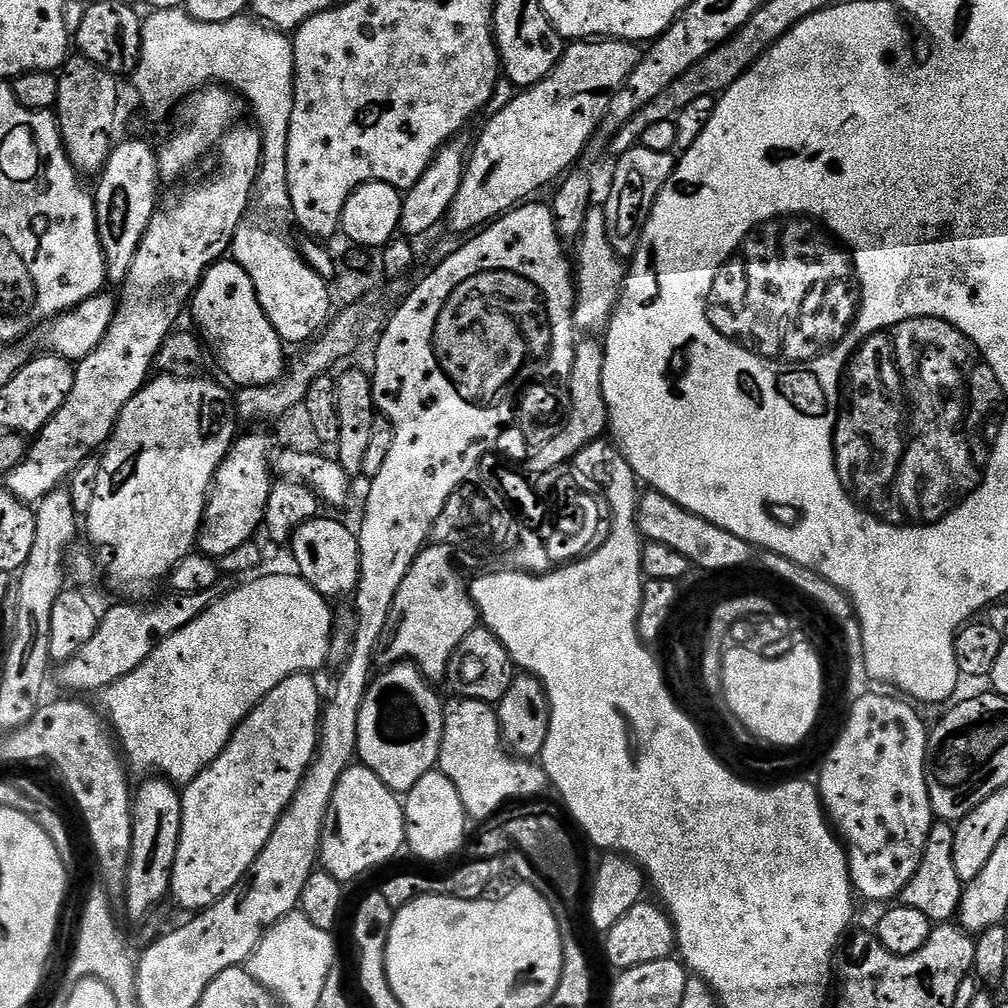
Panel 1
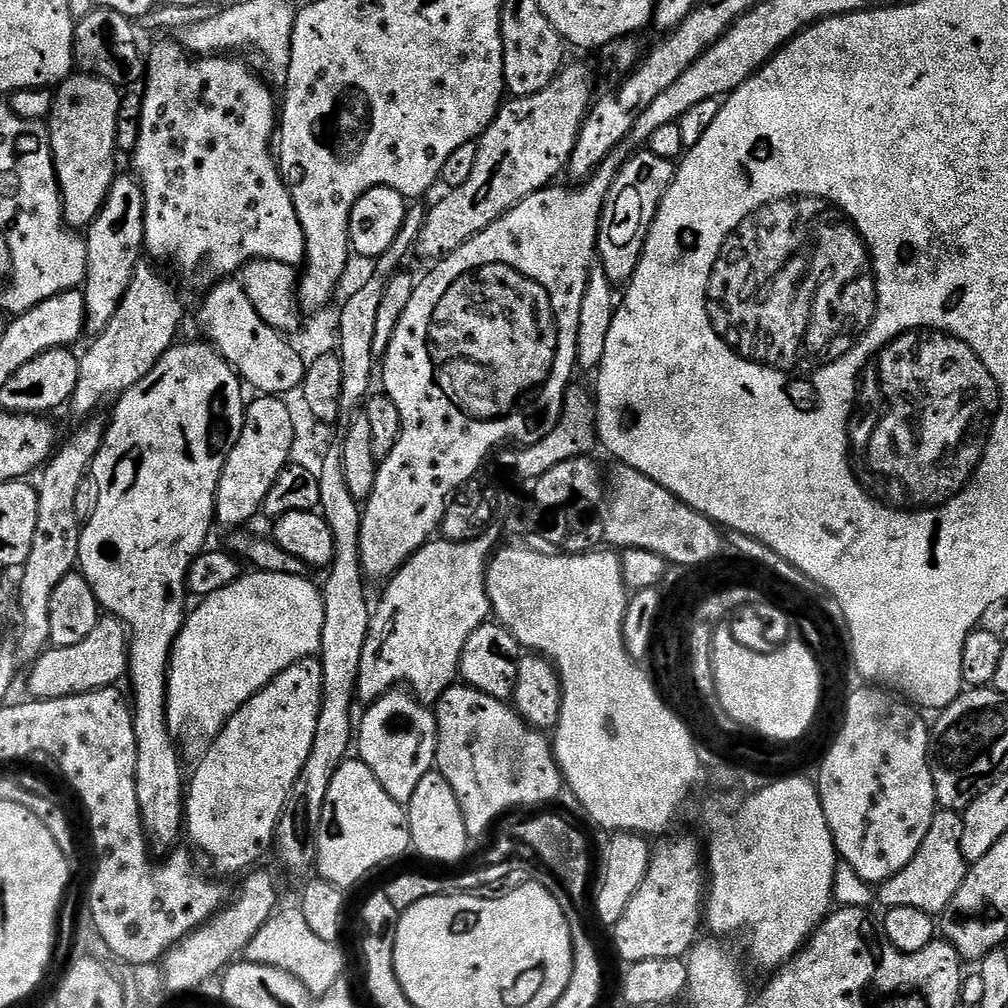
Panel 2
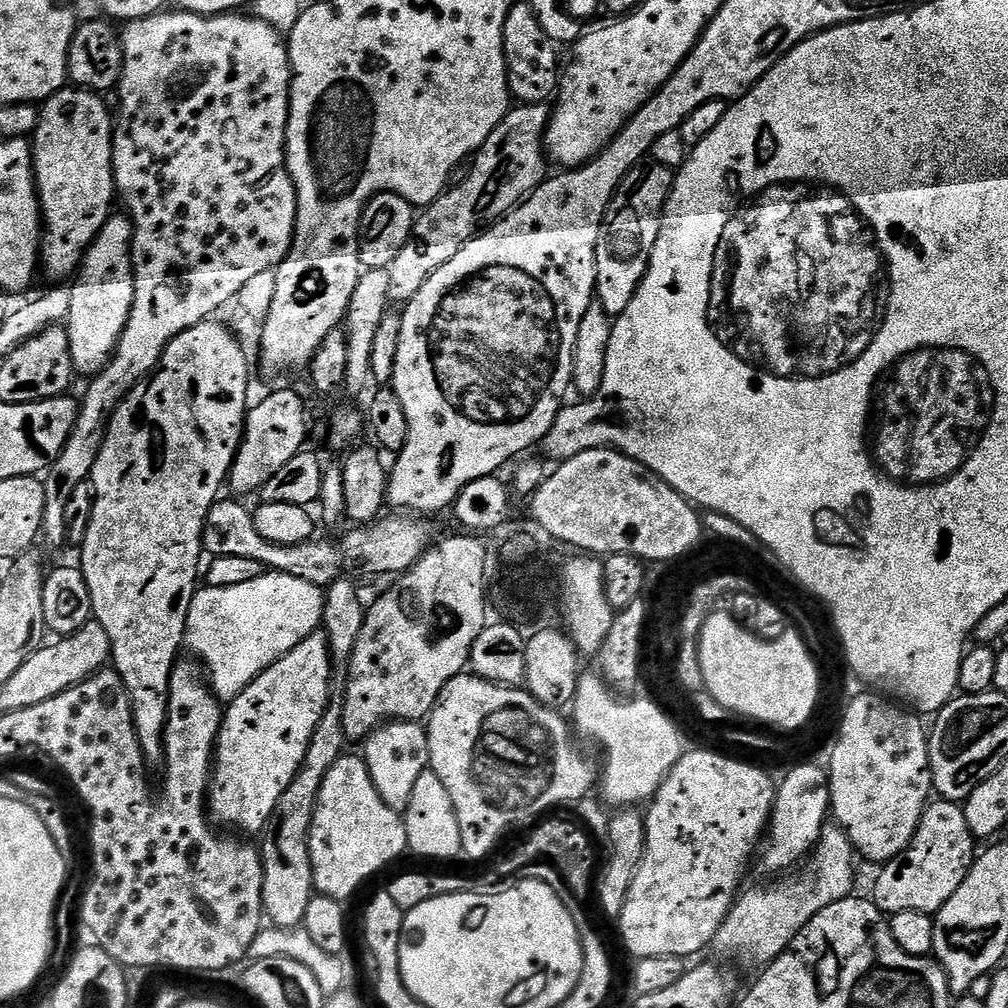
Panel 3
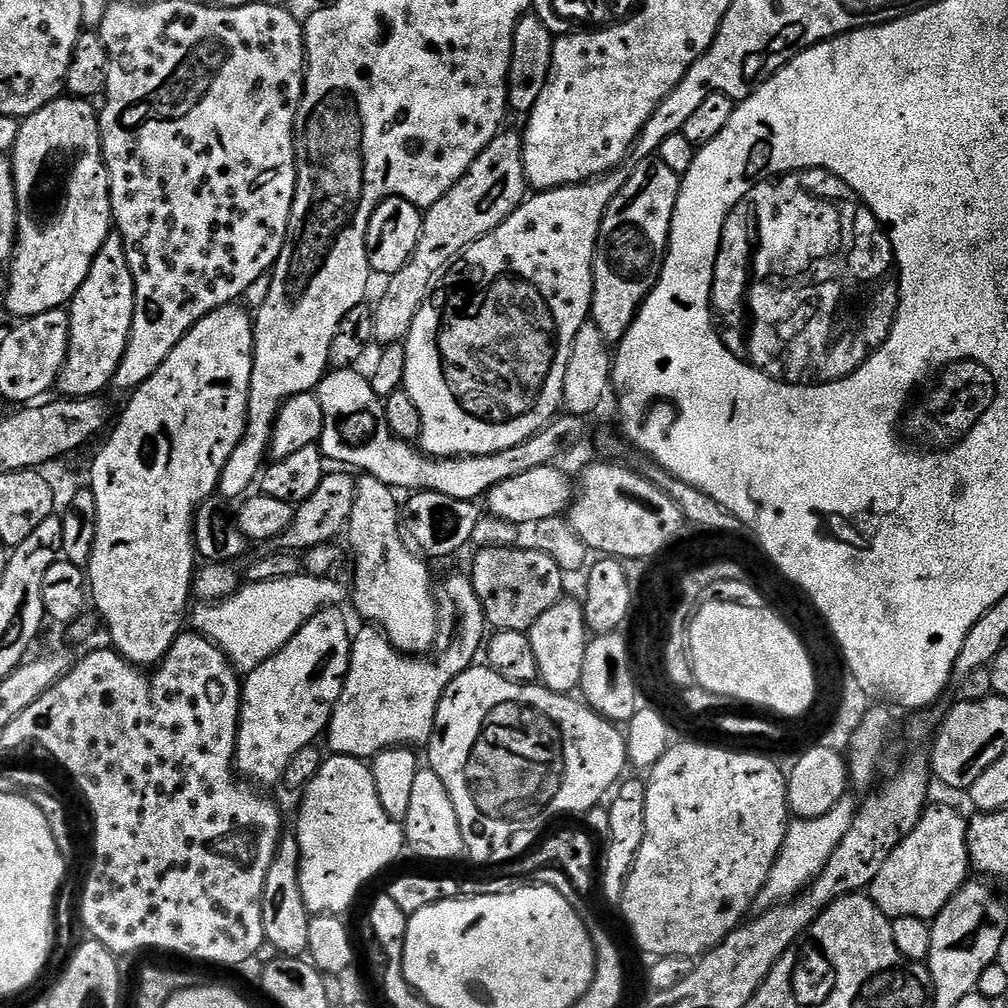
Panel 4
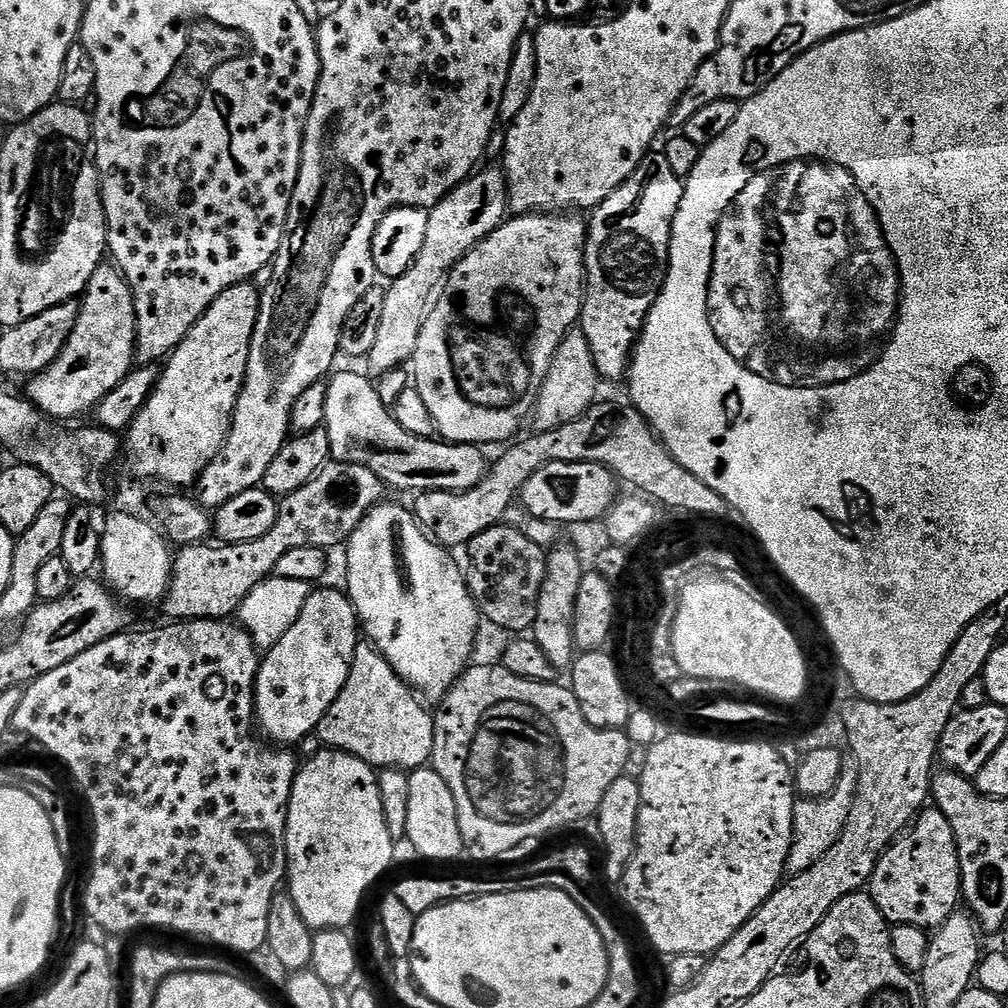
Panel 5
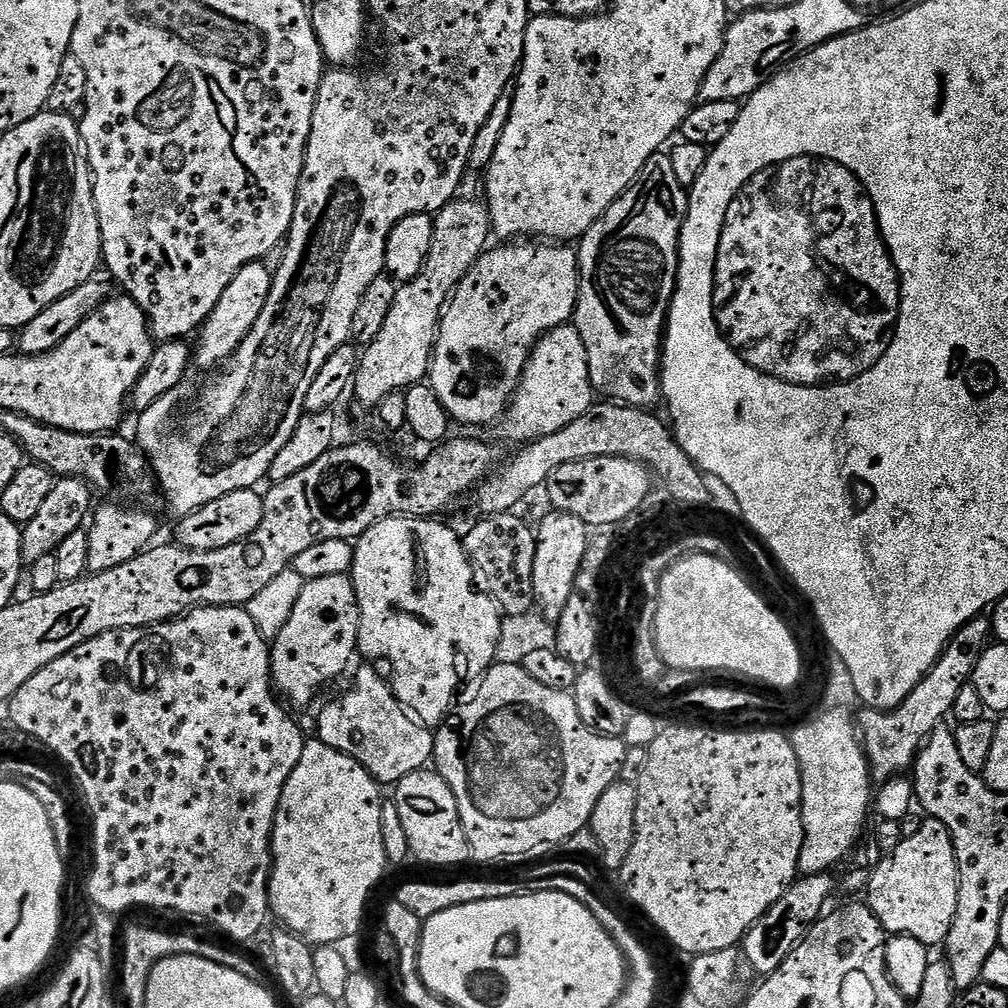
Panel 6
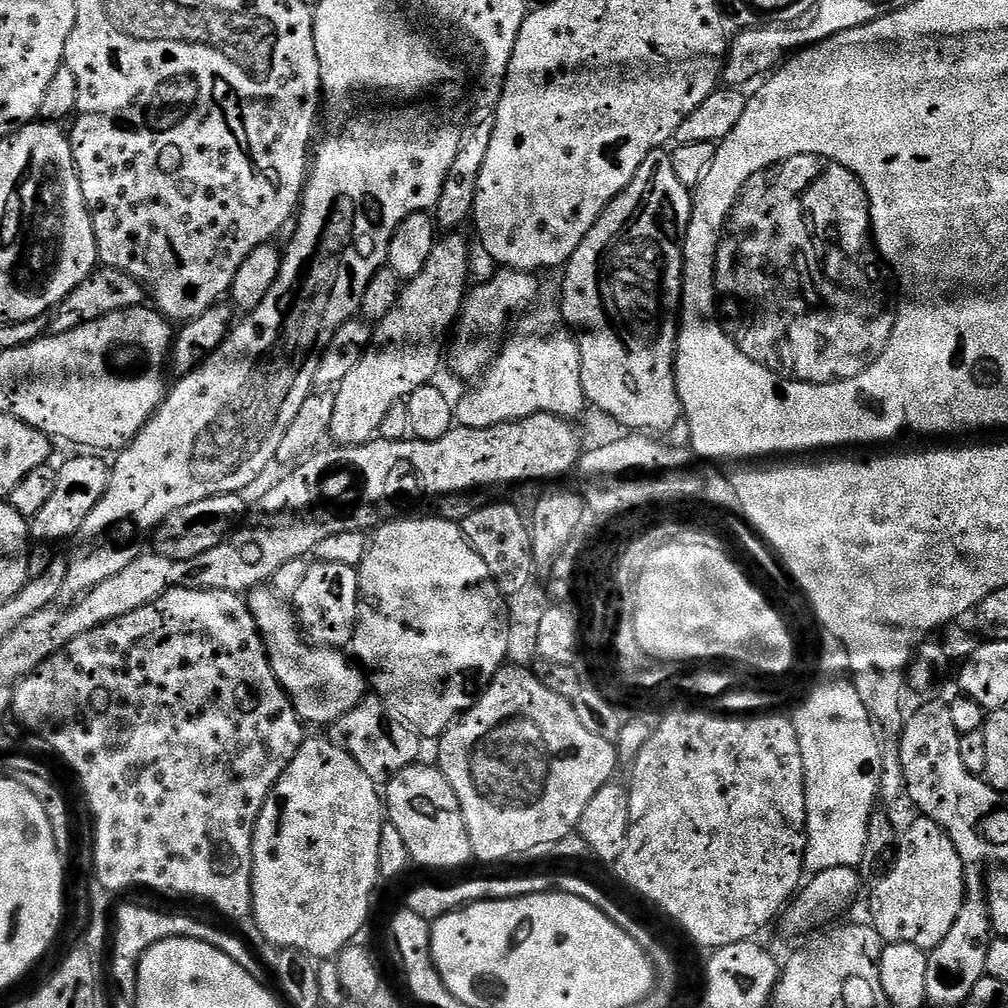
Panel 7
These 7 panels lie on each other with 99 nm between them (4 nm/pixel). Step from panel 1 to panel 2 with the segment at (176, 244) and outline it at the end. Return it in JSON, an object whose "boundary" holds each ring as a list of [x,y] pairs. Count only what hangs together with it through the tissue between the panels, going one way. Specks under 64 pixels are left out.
{"boundary":[[[147,263],[137,264],[130,286],[118,310],[114,310],[114,318],[110,318],[106,327],[93,339],[96,341],[80,356],[78,386],[70,401],[70,408],[80,418],[91,417],[99,404],[119,397],[120,393],[146,378],[162,354],[177,343],[176,331],[184,320],[184,304],[179,294],[151,268],[153,265]]]}

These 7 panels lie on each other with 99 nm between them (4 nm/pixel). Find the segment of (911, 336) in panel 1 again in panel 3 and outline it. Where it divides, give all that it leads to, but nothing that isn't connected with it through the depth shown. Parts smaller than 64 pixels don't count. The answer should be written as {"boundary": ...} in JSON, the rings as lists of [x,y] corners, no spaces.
{"boundary":[[[919,348],[917,352],[903,356],[891,371],[887,373],[883,383],[879,385],[878,399],[874,404],[874,412],[876,415],[874,420],[874,436],[876,432],[876,441],[871,441],[870,444],[871,451],[874,453],[875,463],[888,479],[909,486],[927,486],[930,484],[938,484],[942,480],[948,480],[968,460],[968,456],[971,454],[973,448],[976,447],[976,443],[979,442],[981,436],[983,436],[985,430],[988,428],[988,423],[992,417],[992,409],[995,406],[996,391],[992,389],[990,374],[969,352],[954,350],[953,348]]]}

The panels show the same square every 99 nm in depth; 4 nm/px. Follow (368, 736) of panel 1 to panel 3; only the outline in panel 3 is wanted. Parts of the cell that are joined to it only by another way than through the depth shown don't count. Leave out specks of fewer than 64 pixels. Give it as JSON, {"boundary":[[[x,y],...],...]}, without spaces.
{"boundary":[[[411,720],[389,722],[376,729],[363,741],[362,759],[368,765],[368,773],[386,806],[404,813],[410,802],[410,794],[418,783],[418,774],[429,771],[428,729],[423,723]]]}

